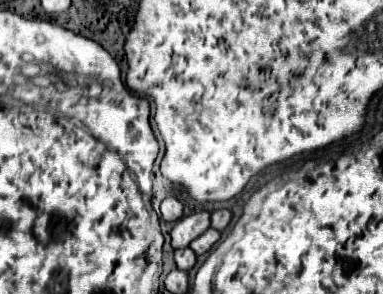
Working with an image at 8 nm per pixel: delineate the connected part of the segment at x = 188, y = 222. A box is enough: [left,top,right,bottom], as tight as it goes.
[170,210,210,248]

